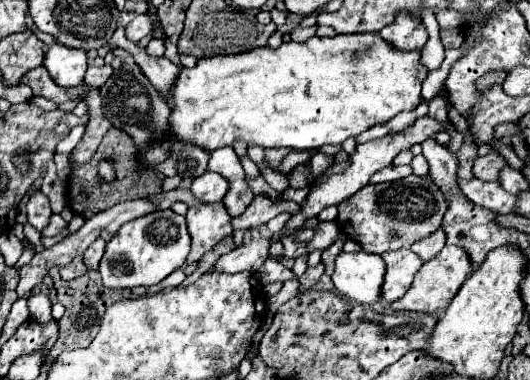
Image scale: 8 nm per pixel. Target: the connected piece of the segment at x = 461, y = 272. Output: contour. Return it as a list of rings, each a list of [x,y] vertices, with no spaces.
[[[446,245],[434,259],[426,261],[416,277],[414,277],[414,283],[412,287],[406,291],[406,295],[398,301],[394,301],[390,307],[394,311],[402,309],[402,311],[420,311],[420,313],[440,313],[438,309],[446,309],[450,305],[450,301],[454,299],[454,295],[458,293],[460,285],[466,281],[466,277],[472,273],[474,265],[470,263],[470,257],[464,253],[462,247],[456,247],[456,245]]]

